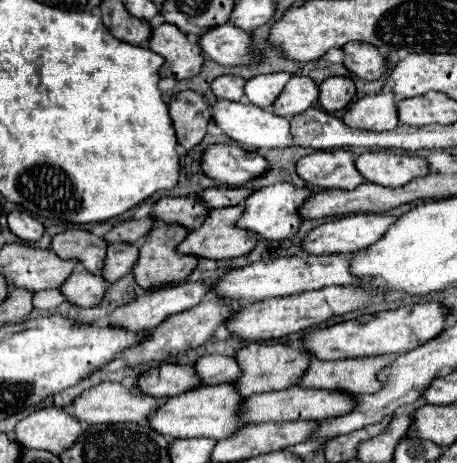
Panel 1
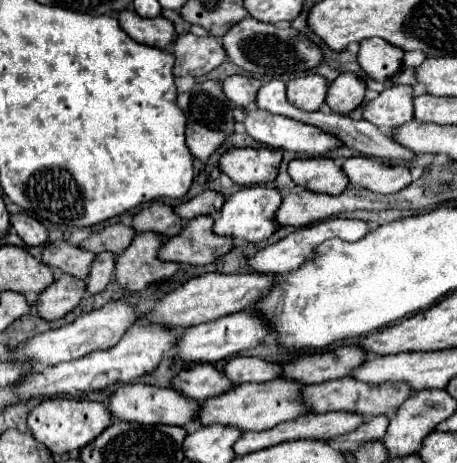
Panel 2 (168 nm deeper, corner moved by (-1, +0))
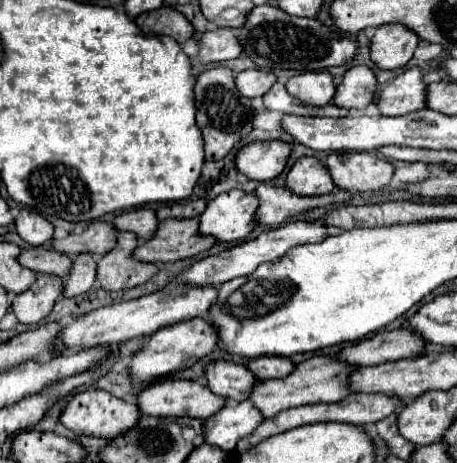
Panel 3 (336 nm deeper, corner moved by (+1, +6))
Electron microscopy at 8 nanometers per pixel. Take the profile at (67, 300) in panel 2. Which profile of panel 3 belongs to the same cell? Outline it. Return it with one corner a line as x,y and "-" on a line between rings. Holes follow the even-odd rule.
40,274
26,292
14,296
10,310
16,314
20,324
38,324
50,314
56,298
62,294
62,288
62,278

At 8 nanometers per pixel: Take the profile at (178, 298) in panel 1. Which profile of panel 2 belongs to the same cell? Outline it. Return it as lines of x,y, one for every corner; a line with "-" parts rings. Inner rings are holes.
120,300
108,302
98,310
92,310
92,312
78,316
74,322
70,322
62,328
56,328
56,330
50,330
44,334
36,334
34,338
28,340
26,350
16,352
16,360
30,360
38,366
54,366
58,362
82,358
84,354
94,352
94,350
108,350
108,348
116,346
120,342
120,338
124,336
124,332
128,328
136,326
142,320
142,316
144,316
144,312
136,310
128,302
120,302

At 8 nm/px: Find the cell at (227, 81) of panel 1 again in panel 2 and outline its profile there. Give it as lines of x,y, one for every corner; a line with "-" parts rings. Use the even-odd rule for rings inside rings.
228,76
222,82
224,94
228,96
228,100
232,100
238,106
248,106
250,102
256,100
256,92
262,86
260,80
256,78
248,78
248,76

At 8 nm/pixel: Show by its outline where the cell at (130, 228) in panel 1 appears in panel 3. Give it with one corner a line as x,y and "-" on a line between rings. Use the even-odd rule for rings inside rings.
94,222
82,234
70,234
62,240
52,240
50,246
66,256
92,254
98,258
116,246
116,230
112,224

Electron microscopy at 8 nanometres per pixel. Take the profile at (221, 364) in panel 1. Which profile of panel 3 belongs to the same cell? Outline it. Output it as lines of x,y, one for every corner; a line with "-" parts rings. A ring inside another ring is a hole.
256,358
248,362
248,368
258,376
258,378
284,378
294,370
294,362
290,358

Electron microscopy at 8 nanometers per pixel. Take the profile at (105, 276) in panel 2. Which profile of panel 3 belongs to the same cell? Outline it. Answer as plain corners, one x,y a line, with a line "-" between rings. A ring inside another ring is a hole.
80,254
72,262
70,274
64,278
64,292
62,296
74,298
78,294
88,292
96,282
96,262
90,254

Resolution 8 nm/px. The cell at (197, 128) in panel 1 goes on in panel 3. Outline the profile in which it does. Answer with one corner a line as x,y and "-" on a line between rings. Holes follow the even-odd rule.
212,68
206,70
198,76
196,80
196,122
204,134
204,150
206,150
206,160
220,160
224,158
240,140
242,136
252,132
252,118
254,118
254,108
250,98
242,96
234,84
236,74
230,68

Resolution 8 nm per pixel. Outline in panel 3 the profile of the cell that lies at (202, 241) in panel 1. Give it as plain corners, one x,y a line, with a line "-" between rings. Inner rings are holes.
164,220
152,240
138,244
132,258
138,262
176,262
192,258
214,246
214,238
198,232
196,220

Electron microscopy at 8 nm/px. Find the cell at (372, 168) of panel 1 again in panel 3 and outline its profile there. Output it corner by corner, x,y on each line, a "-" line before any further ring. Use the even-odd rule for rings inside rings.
334,152
326,158
326,168
336,188
346,192
374,192
390,184
394,166
370,152

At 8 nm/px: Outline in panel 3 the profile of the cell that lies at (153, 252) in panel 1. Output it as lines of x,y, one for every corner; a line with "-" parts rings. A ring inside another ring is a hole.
120,232
116,238
116,248
98,260
96,282
104,290
128,290
138,284
148,282
158,270
154,264
144,264
132,258
138,238
130,232

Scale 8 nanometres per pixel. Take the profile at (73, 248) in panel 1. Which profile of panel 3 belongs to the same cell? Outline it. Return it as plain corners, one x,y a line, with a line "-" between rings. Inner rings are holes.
44,246
22,250
18,254
18,262
24,268
30,268
30,270
34,270
38,274
54,274
54,276
62,276
62,278
72,268
72,260
66,254
54,252
52,248
48,250

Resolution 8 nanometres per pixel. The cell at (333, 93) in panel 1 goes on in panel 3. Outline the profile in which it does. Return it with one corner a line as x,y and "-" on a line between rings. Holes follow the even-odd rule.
354,66
344,74
334,94
334,104
346,110
364,110
376,94
378,82
368,66

